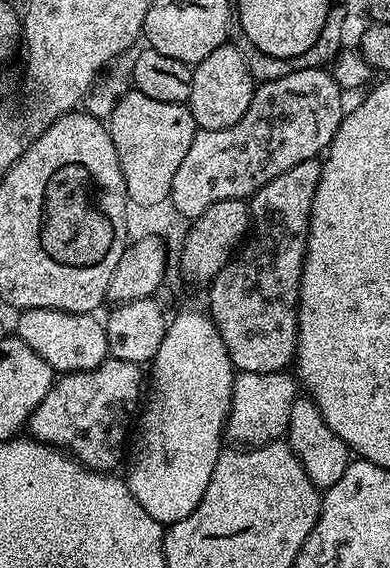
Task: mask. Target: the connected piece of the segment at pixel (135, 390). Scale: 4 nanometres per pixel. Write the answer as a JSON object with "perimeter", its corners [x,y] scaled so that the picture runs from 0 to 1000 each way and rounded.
{"perimeter":[[[282,627],[254,648],[159,657],[74,736],[72,762],[97,778],[174,796],[228,827],[297,829],[308,813],[313,819],[336,752],[367,708],[362,651],[349,637]]]}

